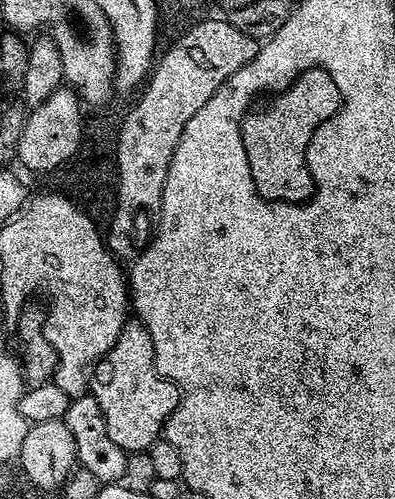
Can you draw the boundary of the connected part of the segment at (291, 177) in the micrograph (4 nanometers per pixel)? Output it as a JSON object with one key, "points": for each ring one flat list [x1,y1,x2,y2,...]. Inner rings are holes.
{"points":[[310,68,304,71,295,79,291,81,285,88,284,92,280,93,266,108,252,110,246,114,242,119,241,136,243,138,245,156,248,158,249,170,253,176,254,185,257,192,262,196,263,200,269,200,270,203,303,203,313,195,315,191,314,179,311,178,311,172,308,167,308,153,311,138,314,137,314,132,323,124,324,121,330,120,341,109,341,96,339,94,339,87,336,82,332,81,332,76,324,71,322,68]]}

